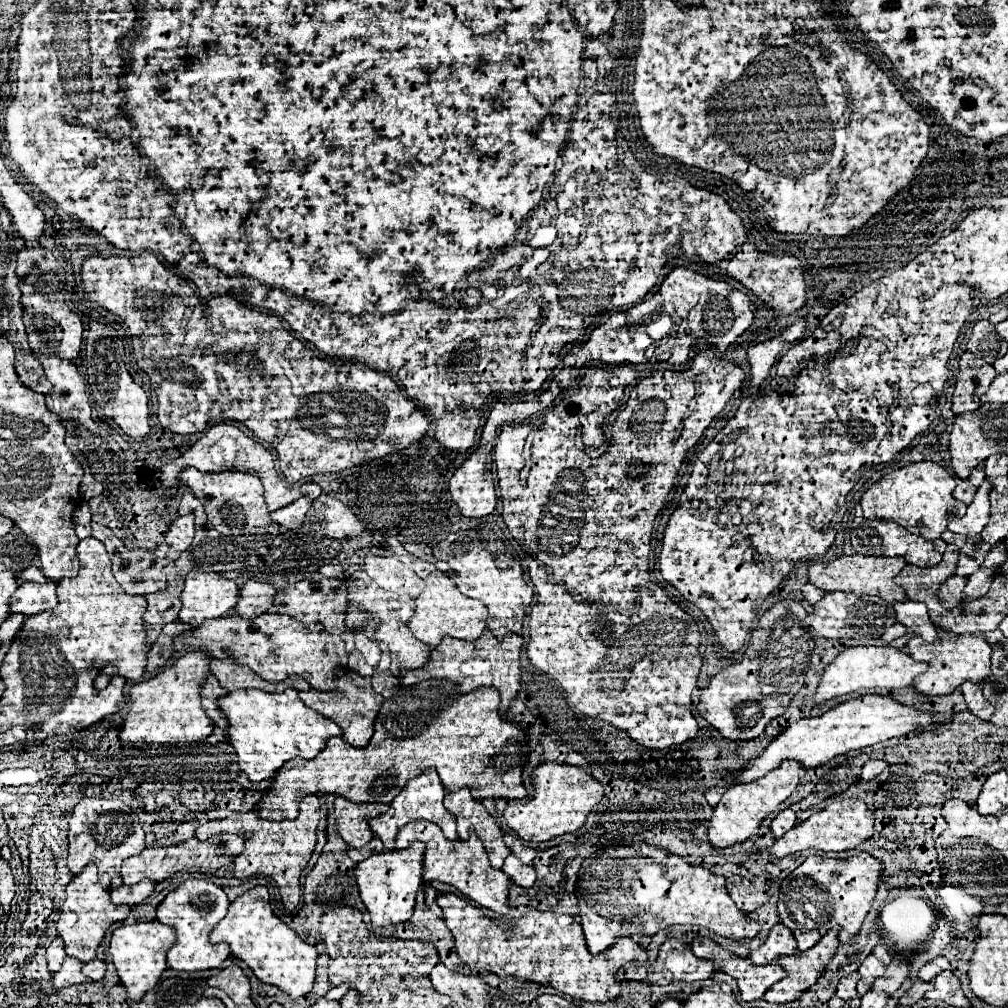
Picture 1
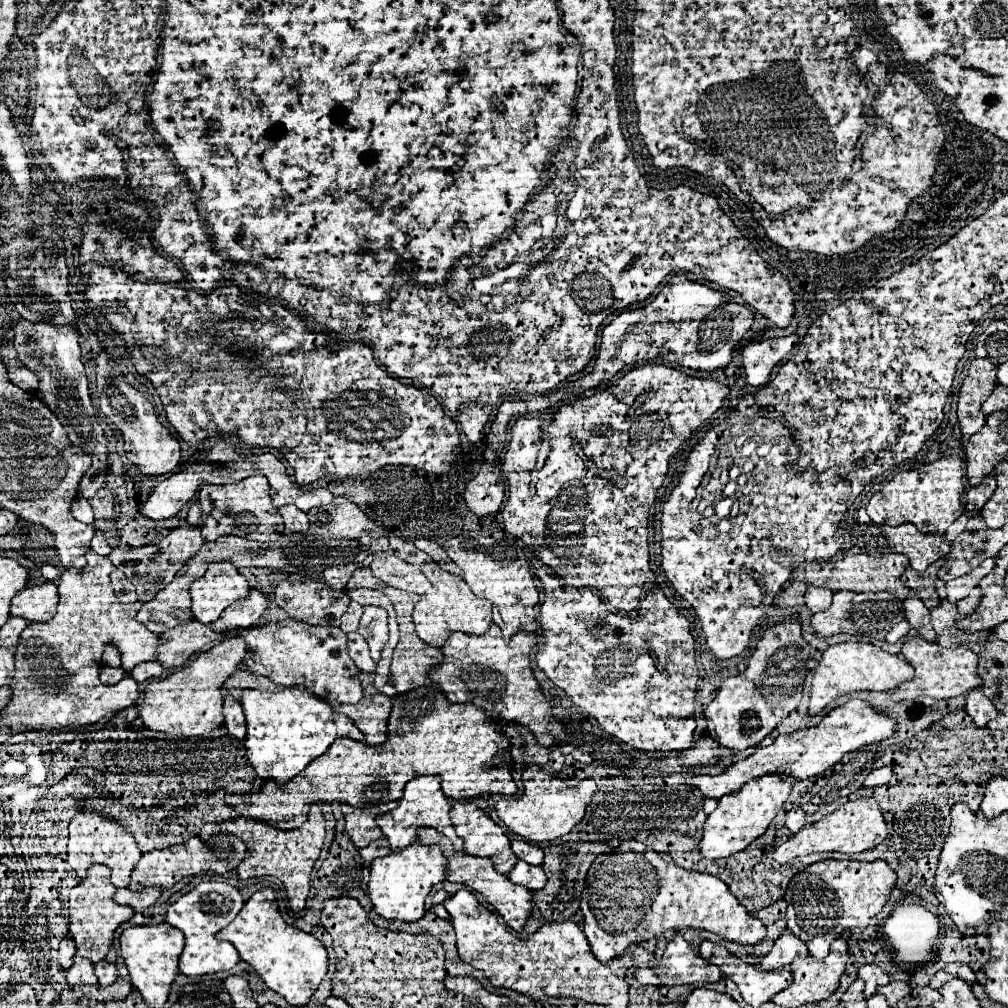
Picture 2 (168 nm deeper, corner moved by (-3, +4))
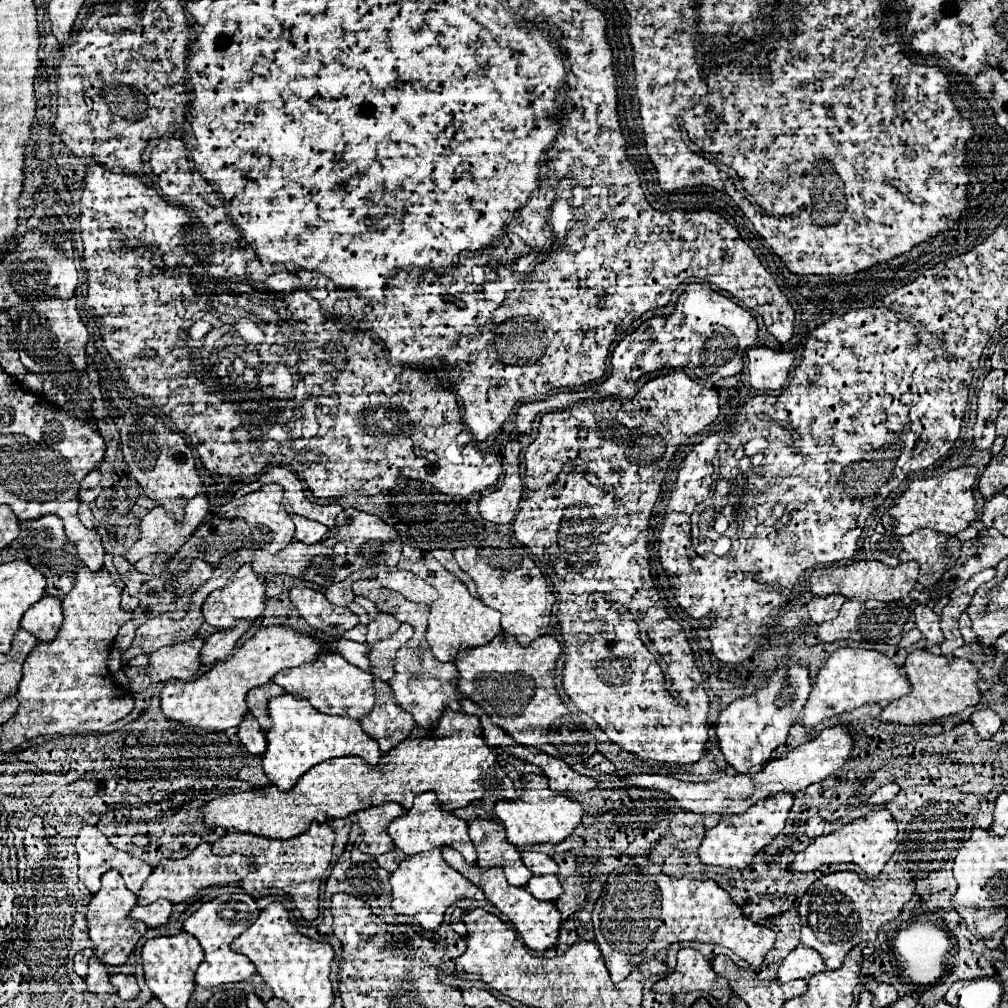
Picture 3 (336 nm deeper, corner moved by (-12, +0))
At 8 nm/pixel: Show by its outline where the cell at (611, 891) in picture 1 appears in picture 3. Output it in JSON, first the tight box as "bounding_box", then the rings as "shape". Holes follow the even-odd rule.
{"bounding_box":[593,866,775,982],"shape":[[[633,866],[623,874],[609,874],[593,908],[593,926],[595,942],[613,982],[625,980],[635,966],[675,942],[719,944],[733,950],[753,968],[763,962],[775,942],[775,932],[745,918],[731,896],[713,880],[679,880],[663,874],[659,866]]]}

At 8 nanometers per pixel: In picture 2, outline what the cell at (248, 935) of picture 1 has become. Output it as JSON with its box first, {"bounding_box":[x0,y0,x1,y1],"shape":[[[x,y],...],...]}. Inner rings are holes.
{"bounding_box":[216,888,328,1006],"shape":[[[262,888],[252,894],[238,916],[226,928],[222,928],[216,938],[232,942],[240,958],[260,974],[264,984],[282,994],[292,1006],[306,1004],[328,972],[326,948],[312,934],[288,926],[282,920],[272,888]]]}

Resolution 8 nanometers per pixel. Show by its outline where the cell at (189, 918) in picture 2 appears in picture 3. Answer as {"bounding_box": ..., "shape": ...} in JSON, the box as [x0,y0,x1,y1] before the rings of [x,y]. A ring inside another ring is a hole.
{"bounding_box":[183,894,259,988],"shape":[[[221,894],[211,902],[201,904],[201,908],[183,922],[185,932],[193,934],[205,950],[205,960],[201,962],[195,974],[195,980],[199,986],[213,988],[219,984],[243,982],[243,980],[249,980],[251,974],[255,974],[255,964],[243,954],[237,954],[231,950],[231,942],[239,934],[243,934],[243,930],[247,930],[247,926],[255,922],[255,918],[259,918],[259,908],[249,894]]]}

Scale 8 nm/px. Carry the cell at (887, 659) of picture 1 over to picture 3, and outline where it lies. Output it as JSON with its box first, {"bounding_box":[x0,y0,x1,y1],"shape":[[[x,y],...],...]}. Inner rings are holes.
{"bounding_box":[801,648,911,728],"shape":[[[837,648],[819,668],[813,690],[803,708],[801,724],[811,728],[831,716],[855,710],[869,702],[885,706],[897,698],[903,698],[909,690],[911,690],[911,686],[909,686],[905,674],[901,672],[901,668],[895,666],[895,662],[891,658],[887,658],[875,650]]]}

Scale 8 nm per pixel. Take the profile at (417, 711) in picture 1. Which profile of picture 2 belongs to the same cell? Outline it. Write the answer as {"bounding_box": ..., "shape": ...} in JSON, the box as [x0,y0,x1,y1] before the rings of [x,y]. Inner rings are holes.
{"bounding_box":[226,684,516,830],"shape":[[[436,684],[420,686],[418,690],[410,690],[406,694],[398,694],[392,702],[392,712],[388,718],[388,738],[378,746],[368,746],[364,742],[354,742],[350,738],[338,738],[322,754],[306,766],[306,770],[294,776],[288,784],[278,784],[268,780],[260,792],[256,794],[234,794],[228,796],[226,802],[234,806],[236,816],[264,820],[274,828],[291,830],[299,828],[306,821],[308,806],[314,802],[346,802],[350,806],[366,808],[390,800],[400,800],[404,786],[416,774],[440,774],[442,776],[442,792],[454,800],[470,800],[480,794],[516,794],[516,782],[510,772],[510,740],[498,730],[498,716],[486,716],[486,712],[472,702],[468,704],[452,704]]]}

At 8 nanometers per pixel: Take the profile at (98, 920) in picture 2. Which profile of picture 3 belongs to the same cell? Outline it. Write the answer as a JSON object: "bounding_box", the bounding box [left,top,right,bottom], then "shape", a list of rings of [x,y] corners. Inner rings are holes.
{"bounding_box":[87,870,147,966],"shape":[[[111,870],[111,872],[105,872],[103,878],[101,878],[103,886],[101,890],[91,898],[89,906],[87,906],[87,922],[89,922],[89,936],[95,944],[95,956],[103,962],[103,964],[113,964],[113,966],[119,966],[119,964],[125,964],[129,954],[135,950],[139,938],[145,934],[147,926],[139,920],[133,920],[131,918],[131,908],[137,904],[137,896],[127,890],[123,878],[119,872]]]}

